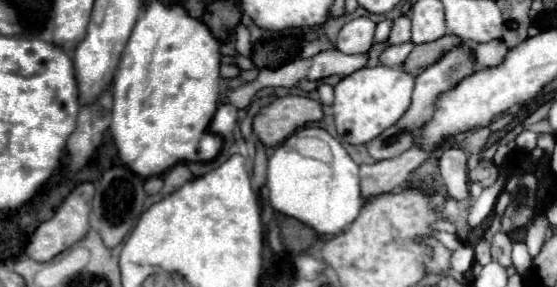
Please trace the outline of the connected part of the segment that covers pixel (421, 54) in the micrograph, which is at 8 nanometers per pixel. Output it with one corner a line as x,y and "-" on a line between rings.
447,34
435,42
427,42
427,44
419,44
411,50
411,54
407,56
403,70
411,76
421,74
421,70
425,70
427,66
431,66
433,62
437,62
445,52
449,52
453,46
457,46
457,42
461,42
457,36

